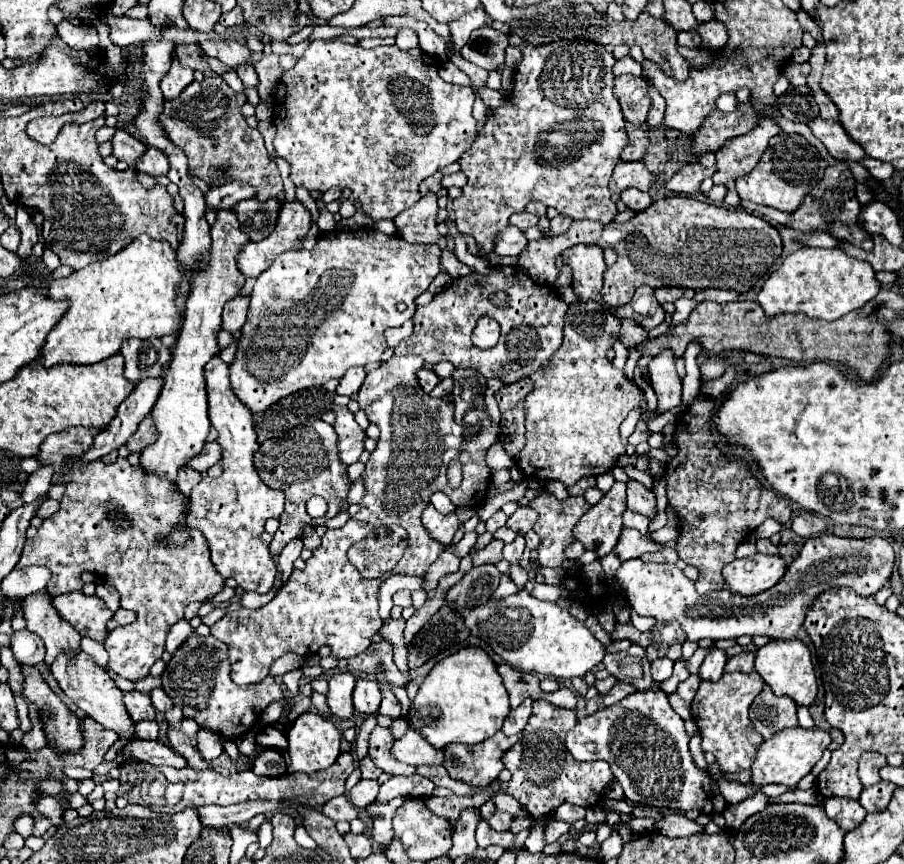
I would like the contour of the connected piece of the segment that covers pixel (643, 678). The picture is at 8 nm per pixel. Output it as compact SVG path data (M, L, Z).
M629 646L625 652L617 652L617 654L607 654L603 658L605 668L609 670L611 676L639 688L639 690L649 690L649 686L653 688L653 678L649 672L651 662L641 654L641 656L633 656L633 648Z

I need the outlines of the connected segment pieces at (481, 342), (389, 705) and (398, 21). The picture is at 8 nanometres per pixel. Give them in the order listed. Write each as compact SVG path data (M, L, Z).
M487 316L481 318L473 332L473 344L485 350L485 348L491 348L497 340L499 340L499 324Z
M381 684L381 686L379 686L379 690L381 690L381 694L383 694L379 714L389 716L389 718L393 718L393 720L395 720L395 718L399 718L399 714L401 714L401 706L399 706L399 702L397 702L397 698L395 698L395 694L393 694L391 686L389 686L389 684Z
M393 16L393 18L383 18L385 20L385 24L391 24L391 26L397 26L397 28L411 28L411 30L415 30L417 32L417 36L419 36L419 48L423 48L429 56L435 56L435 58L447 58L447 54L445 54L445 48L447 48L447 42L439 36L439 34L435 34L425 22L419 22L419 20L411 20L411 18L397 18L397 16Z

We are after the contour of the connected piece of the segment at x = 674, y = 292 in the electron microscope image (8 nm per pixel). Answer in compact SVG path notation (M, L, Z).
M659 288L655 290L655 298L659 300L659 304L663 302L675 302L679 298L693 298L695 290L687 290L687 288Z

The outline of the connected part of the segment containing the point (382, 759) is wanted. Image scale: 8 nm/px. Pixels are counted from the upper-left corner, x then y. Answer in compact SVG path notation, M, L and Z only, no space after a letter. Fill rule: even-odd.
M375 726L375 730L371 732L371 738L369 738L369 754L367 756L385 774L391 774L391 776L413 776L415 774L415 766L401 764L401 762L397 762L391 756L389 750L391 750L393 742L395 740L391 736L391 730L381 728L381 726Z

